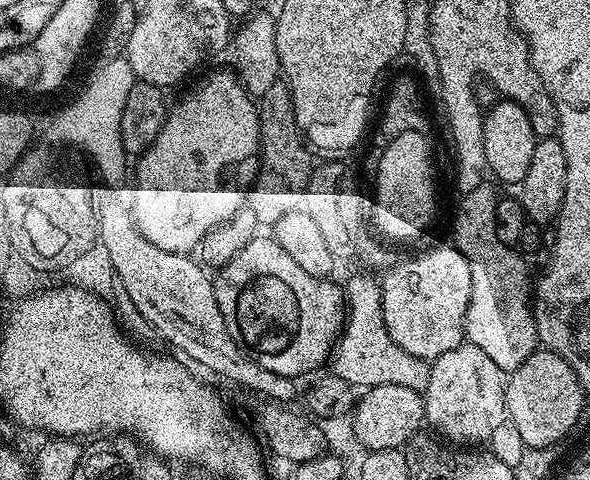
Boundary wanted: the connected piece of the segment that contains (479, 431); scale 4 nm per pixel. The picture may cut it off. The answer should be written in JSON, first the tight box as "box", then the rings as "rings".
{"box":[423,342,507,447],"rings":[[[462,342],[459,347],[452,348],[446,354],[436,358],[429,368],[427,387],[423,391],[425,398],[425,421],[431,425],[440,438],[455,445],[473,447],[477,442],[484,444],[492,432],[505,420],[506,411],[506,380],[507,374],[486,355],[480,347],[469,342]]]}

